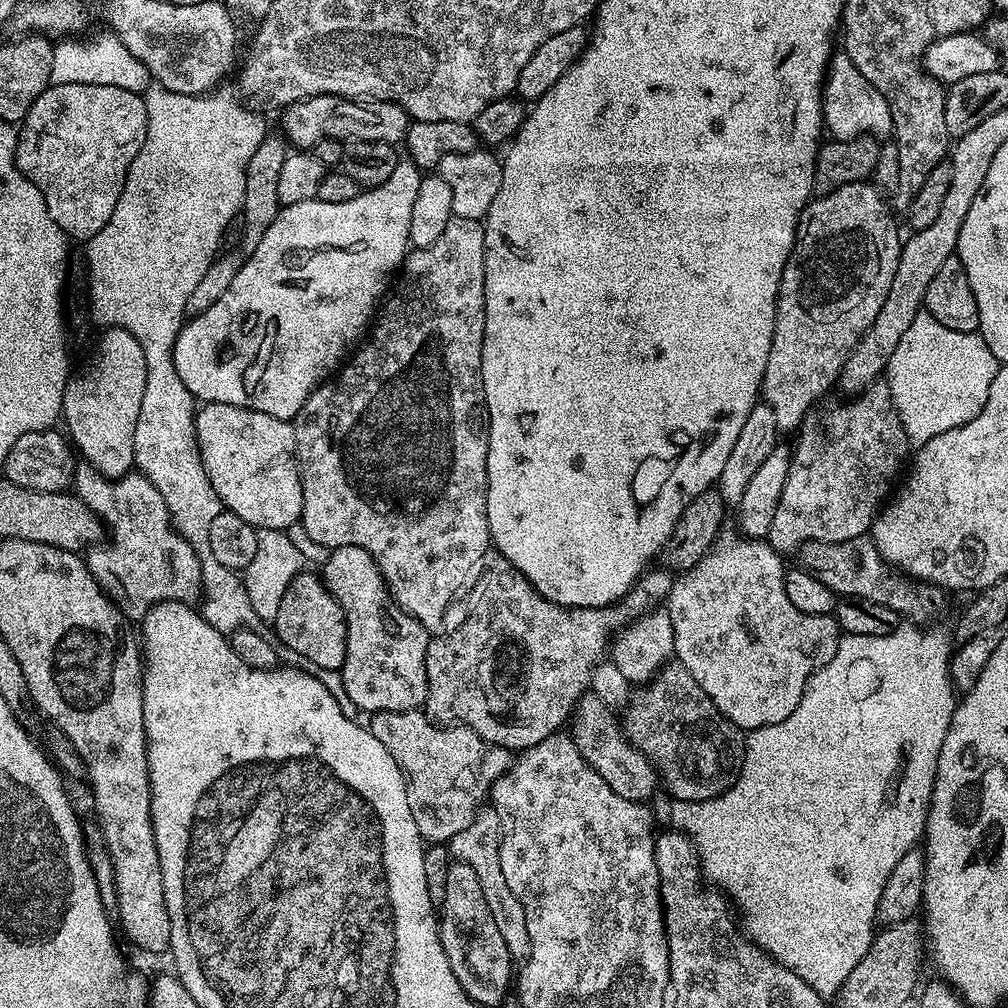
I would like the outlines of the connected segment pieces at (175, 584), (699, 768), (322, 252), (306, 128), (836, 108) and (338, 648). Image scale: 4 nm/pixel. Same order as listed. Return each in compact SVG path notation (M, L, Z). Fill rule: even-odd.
M80 462L76 465L74 495L82 502L86 502L86 506L90 506L90 510L94 515L99 516L104 524L108 537L87 549L88 569L125 616L143 618L155 604L161 604L163 600L196 602L201 599L200 555L173 526L170 510L166 506L166 498L158 494L158 486L154 486L154 482L150 482L148 476L139 470L133 470L124 476L109 478L94 470L91 464Z
M665 664L654 680L631 697L624 714L625 736L655 766L659 783L668 787L673 801L698 802L721 796L739 778L745 733L716 709L686 666Z
M400 162L397 163L394 174L386 178L386 182L382 182L377 188L364 188L354 198L350 198L350 202L322 202L315 199L283 205L279 214L274 218L274 222L270 222L270 230L262 234L262 242L258 242L258 246L245 259L238 274L234 274L234 282L230 282L226 294L222 294L222 298L218 298L218 302L214 302L210 310L191 317L178 334L174 344L174 368L178 370L178 376L182 378L186 390L190 390L192 397L204 404L242 406L250 410L258 410L262 414L274 414L274 418L282 418L289 422L295 421L298 410L306 406L306 398L310 398L310 394L341 367L340 355L348 351L351 353L365 339L389 291L388 279L391 278L392 271L403 262L404 255L410 252L408 239L410 214L414 214L414 198L418 194L421 179L421 169L415 164Z
M307 96L283 109L283 135L296 150L310 150L320 140L382 140L399 145L407 137L410 117L401 104L371 98L356 99L346 96Z
M842 50L833 55L824 82L824 127L829 133L832 131L831 135L837 140L853 140L869 133L877 138L893 135L892 115L886 98Z
M303 570L290 582L289 589L279 603L274 619L276 636L296 656L309 660L316 670L339 673L346 658L346 618L339 602L319 575Z

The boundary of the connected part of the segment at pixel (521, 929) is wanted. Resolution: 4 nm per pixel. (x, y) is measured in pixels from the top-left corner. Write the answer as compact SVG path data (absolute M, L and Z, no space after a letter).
M481 807L476 813L476 820L466 826L450 842L450 852L459 863L470 866L474 874L478 874L478 882L482 882L482 894L486 894L486 906L490 906L490 914L494 914L494 922L501 932L506 946L510 950L513 961L523 962L530 954L530 930L526 930L526 910L522 910L522 902L514 898L514 890L506 886L506 877L502 874L502 858L500 857L500 819L495 808Z

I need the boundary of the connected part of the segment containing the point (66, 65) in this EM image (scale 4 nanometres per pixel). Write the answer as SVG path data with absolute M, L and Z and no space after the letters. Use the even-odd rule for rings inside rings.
M104 30L101 36L93 40L84 38L64 38L54 47L54 63L50 66L50 78L54 84L82 82L94 86L118 86L121 90L145 93L153 87L154 81L150 70L134 56L117 38L115 32Z

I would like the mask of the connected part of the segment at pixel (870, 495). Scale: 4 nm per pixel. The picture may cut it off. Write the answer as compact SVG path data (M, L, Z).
M871 384L853 400L853 404L821 407L820 413L804 417L795 437L796 449L793 447L790 452L792 465L786 486L782 486L782 498L778 498L772 528L766 537L775 552L795 553L811 540L837 544L865 535L882 501L893 491L896 475L904 459L905 464L909 459L910 441L892 407L888 385Z

